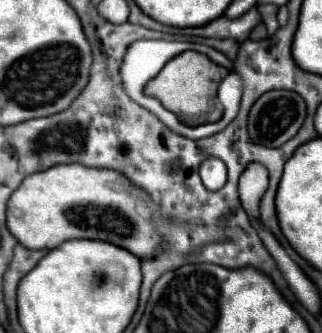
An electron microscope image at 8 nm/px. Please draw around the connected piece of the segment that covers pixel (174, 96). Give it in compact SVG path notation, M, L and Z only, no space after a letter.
M183 52L169 60L163 70L147 84L147 94L161 100L161 104L175 112L177 118L187 126L199 126L207 122L217 122L223 116L223 106L217 98L219 82L229 74L227 68L211 62L205 54Z

